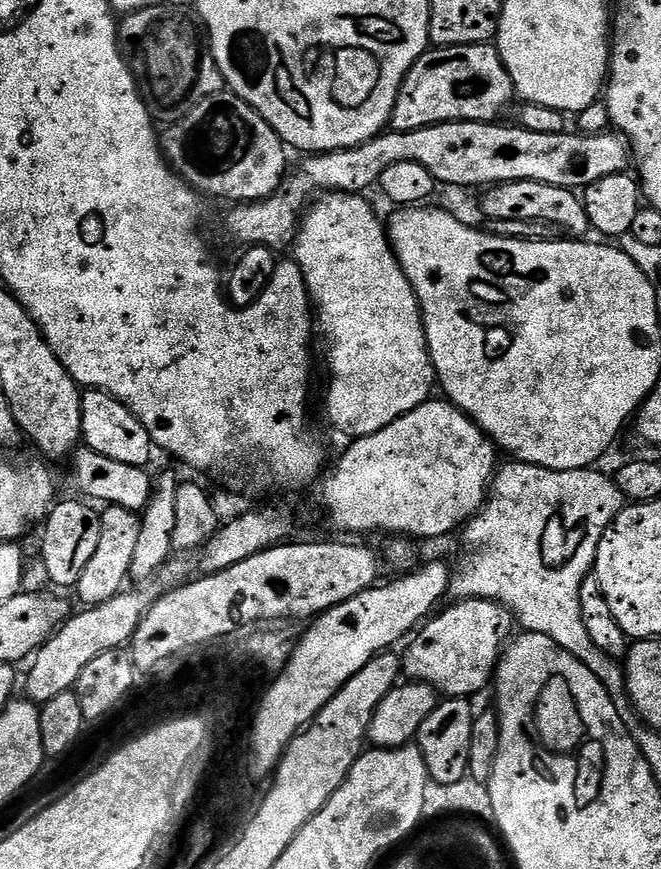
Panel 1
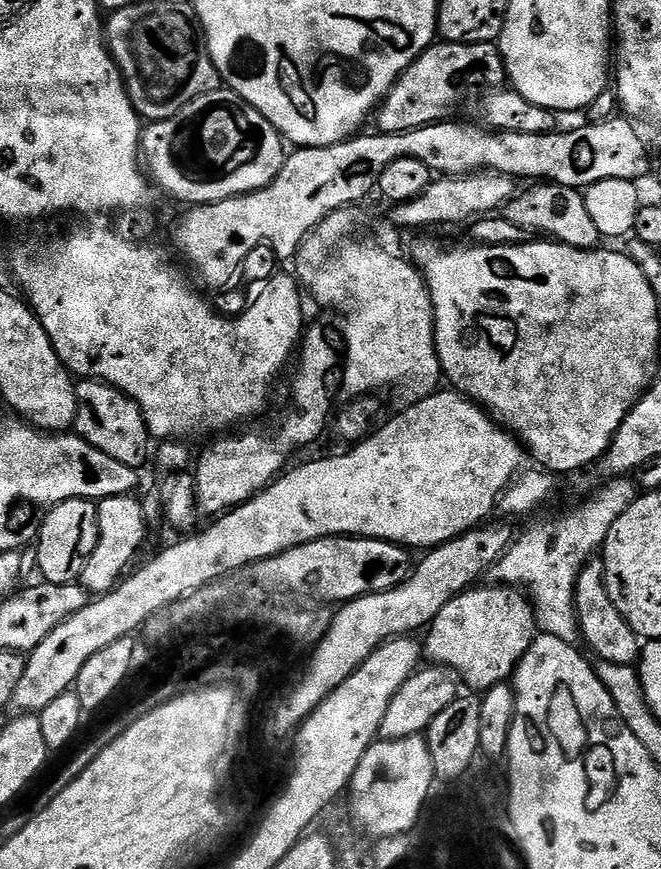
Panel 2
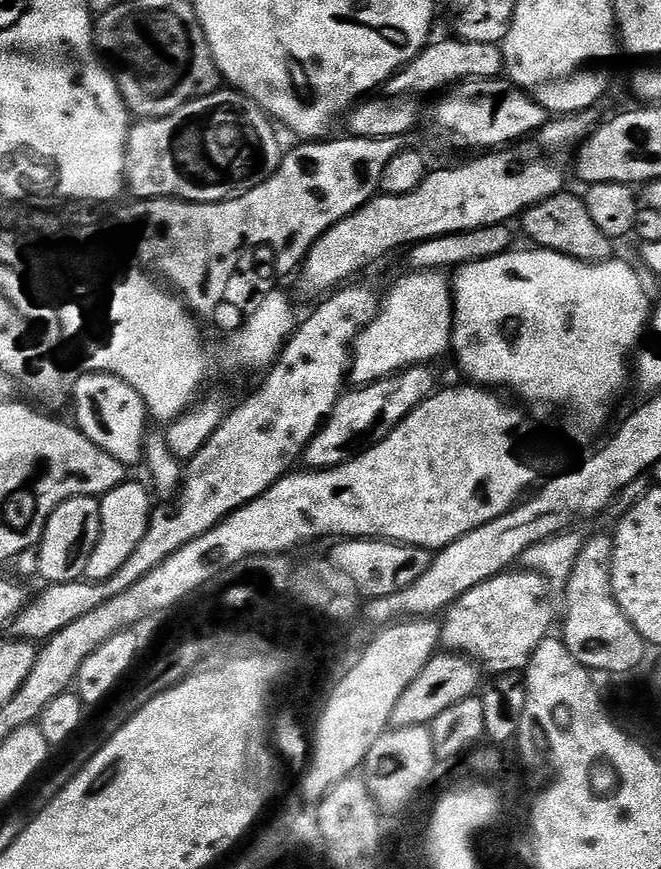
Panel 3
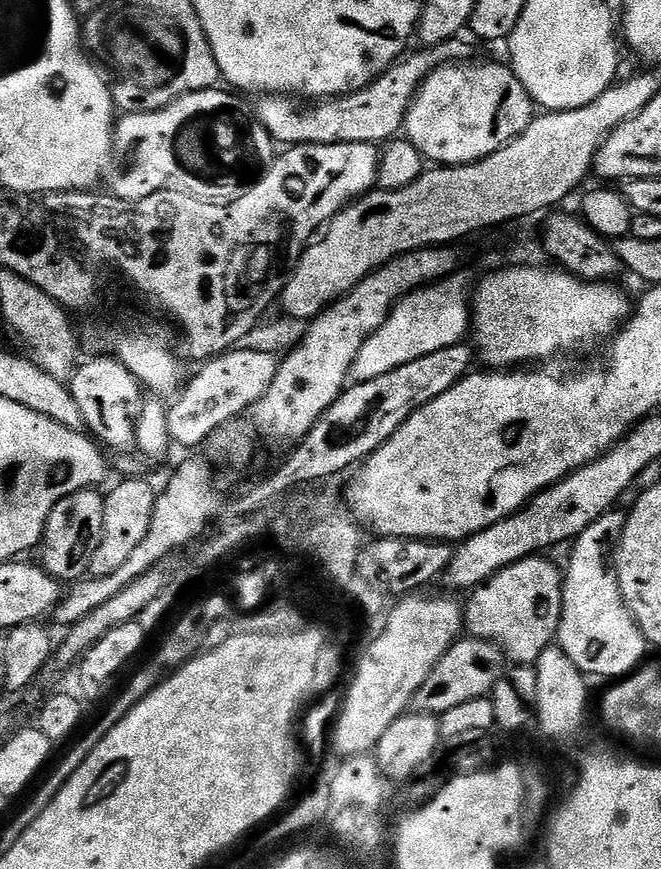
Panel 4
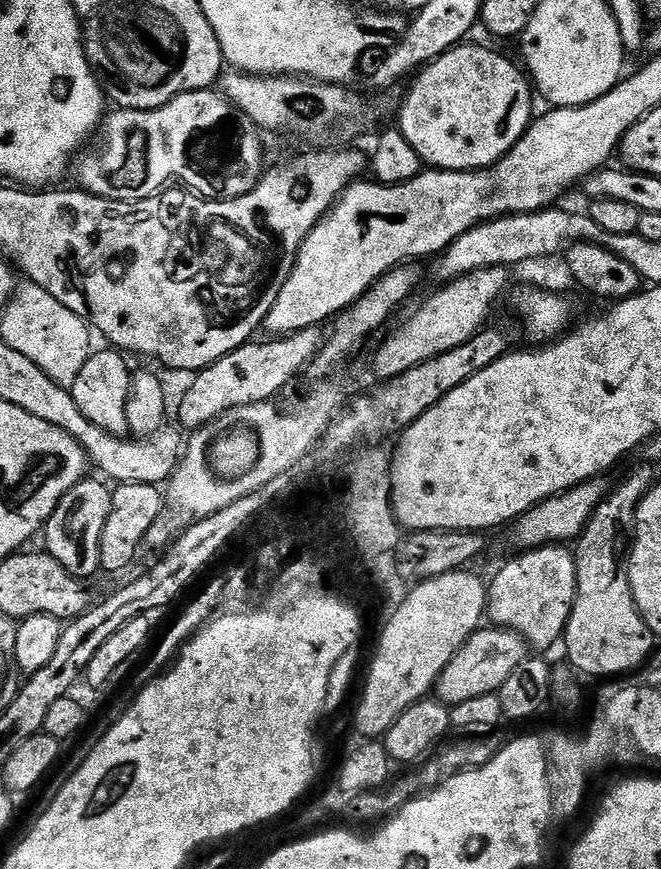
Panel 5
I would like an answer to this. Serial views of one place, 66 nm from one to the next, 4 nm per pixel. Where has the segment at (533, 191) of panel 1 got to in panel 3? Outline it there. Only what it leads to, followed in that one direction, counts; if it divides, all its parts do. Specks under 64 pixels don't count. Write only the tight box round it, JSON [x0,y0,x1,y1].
[518,190,613,264]

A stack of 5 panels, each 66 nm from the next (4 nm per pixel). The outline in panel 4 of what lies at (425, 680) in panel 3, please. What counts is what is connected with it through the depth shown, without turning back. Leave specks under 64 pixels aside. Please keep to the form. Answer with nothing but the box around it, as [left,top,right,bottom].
[411,638,506,718]

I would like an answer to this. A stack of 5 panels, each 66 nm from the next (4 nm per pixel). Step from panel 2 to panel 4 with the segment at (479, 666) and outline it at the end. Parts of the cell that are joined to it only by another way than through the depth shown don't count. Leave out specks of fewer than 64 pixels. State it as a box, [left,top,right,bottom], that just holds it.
[466,554,564,666]

